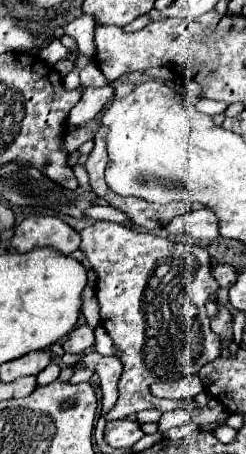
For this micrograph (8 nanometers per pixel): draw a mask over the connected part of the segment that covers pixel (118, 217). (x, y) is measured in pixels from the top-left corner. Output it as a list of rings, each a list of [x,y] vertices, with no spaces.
[[[90,207],[90,211],[86,211],[86,217],[90,217],[90,219],[108,219],[108,221],[118,221],[118,223],[122,223],[122,225],[128,225],[128,227],[134,227],[128,219],[126,219],[126,215],[122,215],[122,213],[116,213],[116,209],[112,209],[112,207]]]

